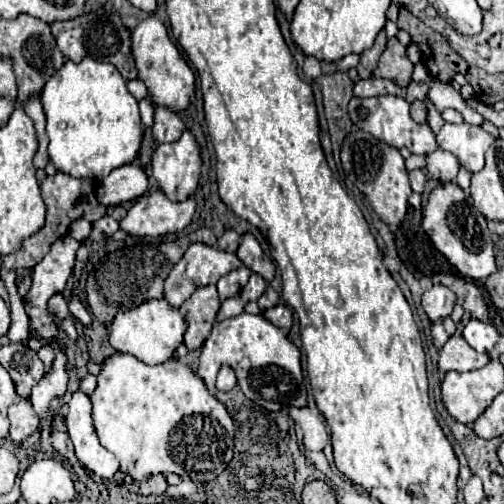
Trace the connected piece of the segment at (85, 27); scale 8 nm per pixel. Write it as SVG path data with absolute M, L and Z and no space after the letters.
M103 9L101 11L89 11L85 15L79 15L77 19L51 23L51 31L55 35L57 47L61 49L61 53L67 59L79 63L85 55L91 55L97 61L113 63L127 81L137 77L135 65L133 65L133 59L131 59L131 29L125 27L119 13L103 11Z

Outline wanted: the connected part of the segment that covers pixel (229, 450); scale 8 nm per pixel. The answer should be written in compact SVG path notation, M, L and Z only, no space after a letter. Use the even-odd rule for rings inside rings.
M115 353L103 361L103 369L97 375L97 389L91 395L93 401L93 423L99 441L105 449L115 453L121 463L121 471L137 481L153 475L177 473L189 477L195 483L207 483L215 479L233 457L233 435L235 427L219 403L205 387L205 383L181 361L169 359L161 365L145 365L129 353Z

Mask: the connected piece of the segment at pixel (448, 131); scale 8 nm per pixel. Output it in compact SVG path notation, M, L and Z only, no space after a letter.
M445 123L437 133L439 147L457 155L459 163L467 167L471 173L477 173L483 169L485 165L483 155L493 141L495 137L487 133L483 127L475 127L467 123L461 123L461 125Z

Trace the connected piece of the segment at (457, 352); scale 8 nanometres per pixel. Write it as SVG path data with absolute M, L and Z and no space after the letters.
M457 331L439 353L439 371L473 371L489 363L487 353L477 353Z

